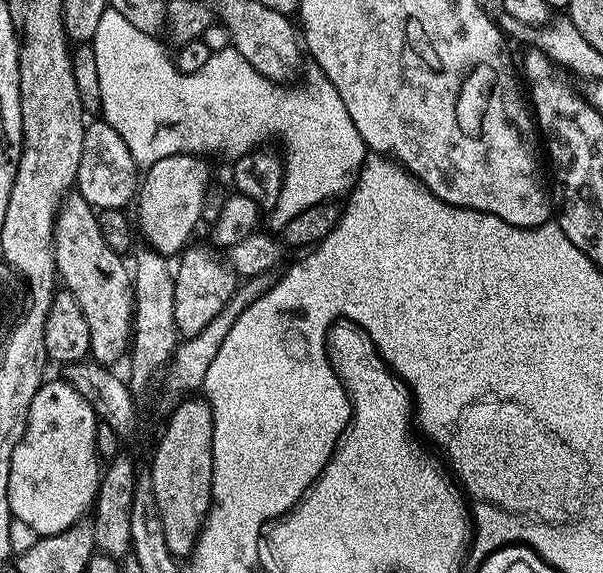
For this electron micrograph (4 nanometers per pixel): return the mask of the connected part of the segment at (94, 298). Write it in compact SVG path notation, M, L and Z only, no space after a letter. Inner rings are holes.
M69 195L61 201L53 223L55 268L67 288L76 295L88 316L92 360L106 367L116 366L121 343L131 329L134 306L131 273L125 270L122 254L107 247L101 234L101 222L92 205L81 195Z

